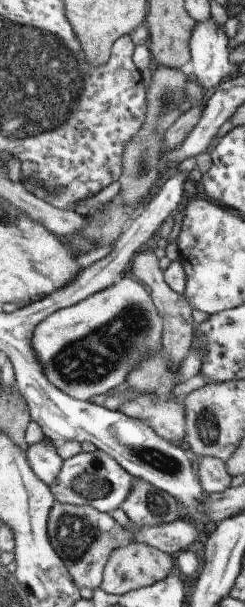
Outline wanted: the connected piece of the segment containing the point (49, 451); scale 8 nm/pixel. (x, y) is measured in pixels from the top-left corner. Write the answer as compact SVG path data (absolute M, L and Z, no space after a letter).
M50 439L41 440L41 442L30 446L27 454L37 476L49 486L56 485L61 468L65 464L64 458L58 452L57 444Z

